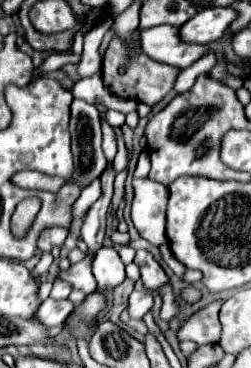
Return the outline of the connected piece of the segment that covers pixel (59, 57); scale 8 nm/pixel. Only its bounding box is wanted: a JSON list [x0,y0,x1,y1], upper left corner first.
[32,52,81,80]

